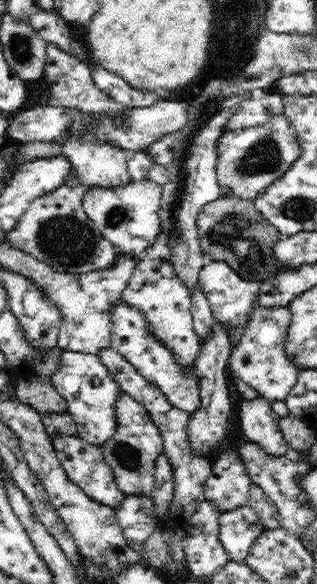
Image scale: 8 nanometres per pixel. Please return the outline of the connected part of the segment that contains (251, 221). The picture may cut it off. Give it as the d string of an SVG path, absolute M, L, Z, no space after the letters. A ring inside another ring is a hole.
M224 196L207 203L196 218L198 235L207 261L225 261L238 274L264 282L276 273L290 270L282 266L272 251L272 247L282 233L276 229L256 208L251 200L238 196Z

